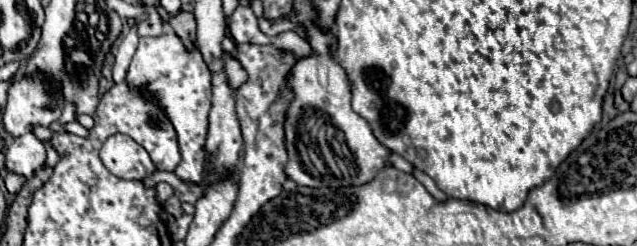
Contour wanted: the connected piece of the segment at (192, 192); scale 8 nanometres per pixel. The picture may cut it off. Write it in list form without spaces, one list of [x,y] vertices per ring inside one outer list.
[[[155,171],[151,176],[142,179],[142,182],[146,187],[153,187],[159,182],[167,182],[172,186],[180,201],[189,204],[194,204],[204,192],[202,186],[187,187],[187,184],[180,180],[175,173],[166,171]]]

